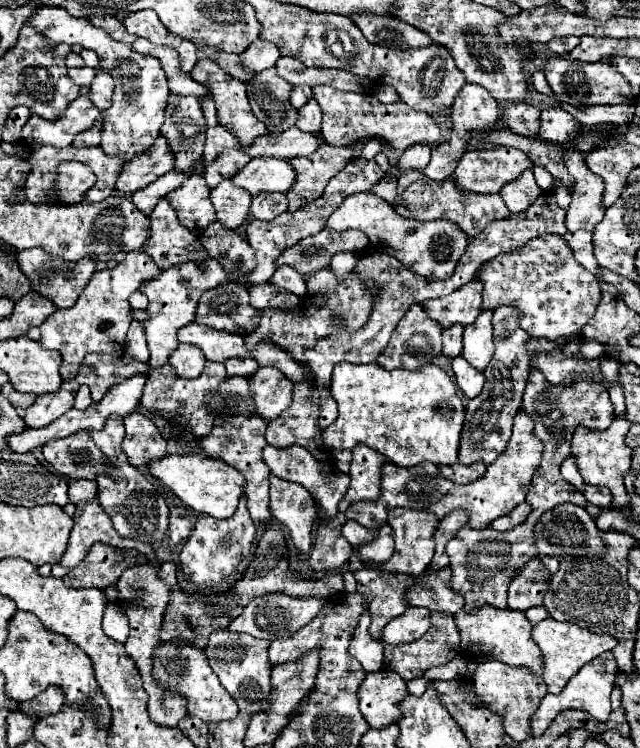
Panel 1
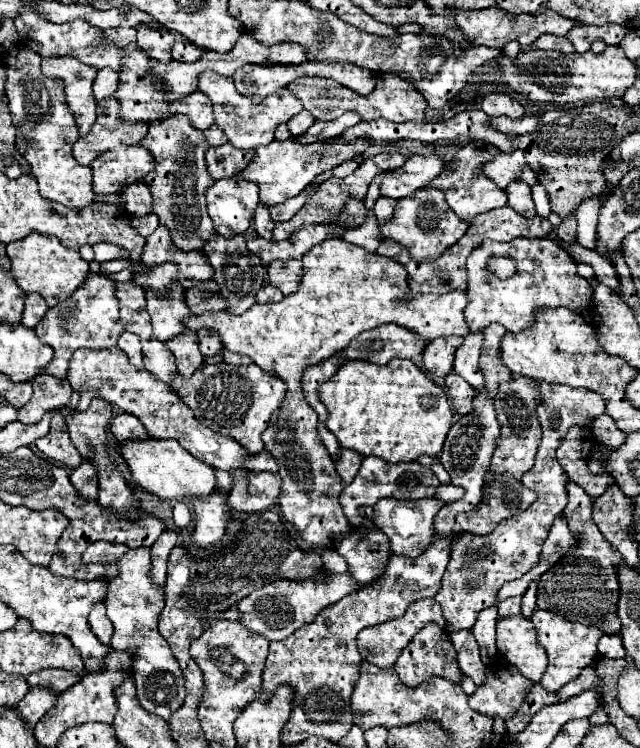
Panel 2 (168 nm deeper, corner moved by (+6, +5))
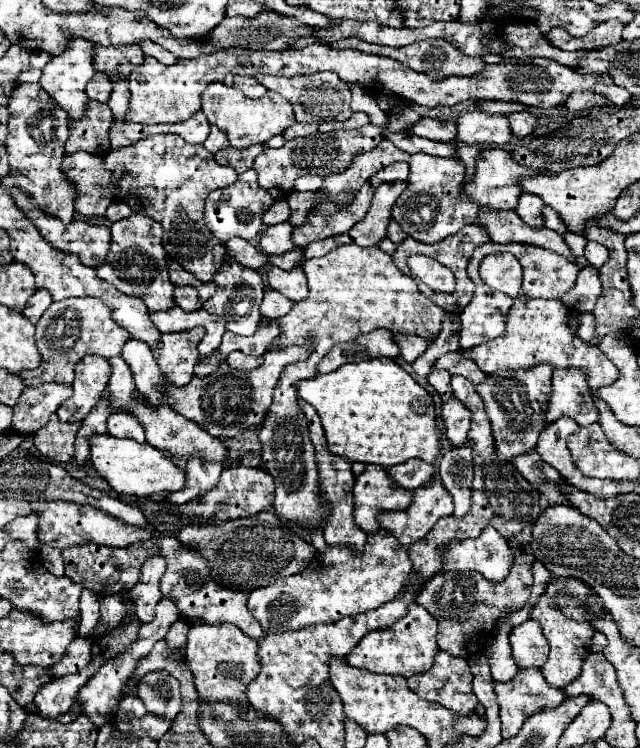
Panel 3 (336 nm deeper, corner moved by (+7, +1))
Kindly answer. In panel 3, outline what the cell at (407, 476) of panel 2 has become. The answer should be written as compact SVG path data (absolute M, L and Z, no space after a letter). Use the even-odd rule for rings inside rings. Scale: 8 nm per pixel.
M368 464L354 484L354 522L372 534L378 530L376 514L380 510L404 510L412 498L414 492L402 490L382 466Z

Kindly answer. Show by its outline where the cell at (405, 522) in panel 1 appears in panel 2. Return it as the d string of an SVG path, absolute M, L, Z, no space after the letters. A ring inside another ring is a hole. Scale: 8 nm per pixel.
M383 498L373 506L372 522L376 524L390 541L393 554L415 558L427 550L427 546L433 540L433 518L443 508L443 502L437 498L423 498L423 500L395 500L395 498Z

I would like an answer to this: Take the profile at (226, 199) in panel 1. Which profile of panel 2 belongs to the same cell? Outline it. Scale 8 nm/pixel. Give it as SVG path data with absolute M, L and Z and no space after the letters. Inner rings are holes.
M241 174L235 178L221 178L211 188L207 188L207 210L215 224L217 234L231 238L245 234L251 226L255 214L259 186L247 182Z

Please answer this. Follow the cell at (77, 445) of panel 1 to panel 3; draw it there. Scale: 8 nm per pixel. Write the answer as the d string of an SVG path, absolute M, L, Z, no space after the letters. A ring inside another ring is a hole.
M54 414L54 418L34 434L34 446L54 462L70 462L74 458L74 438L78 428L80 426L60 422Z

